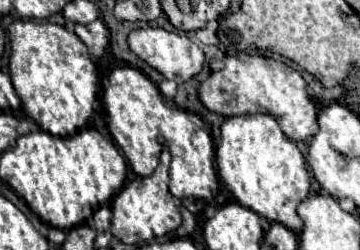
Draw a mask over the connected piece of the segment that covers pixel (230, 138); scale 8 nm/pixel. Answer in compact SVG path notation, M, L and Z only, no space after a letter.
M257 113L225 119L217 147L217 171L243 207L285 225L293 233L301 233L303 221L295 209L309 195L309 171L299 147L285 137L271 115Z

